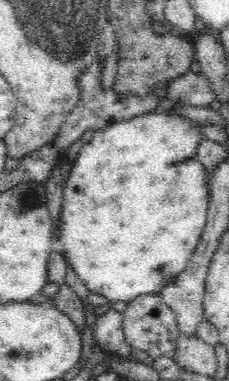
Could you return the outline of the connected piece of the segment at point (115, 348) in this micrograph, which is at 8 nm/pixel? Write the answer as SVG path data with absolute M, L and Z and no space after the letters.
M110 308L106 313L97 316L93 331L95 342L105 353L132 359L131 346L124 333L122 313Z

